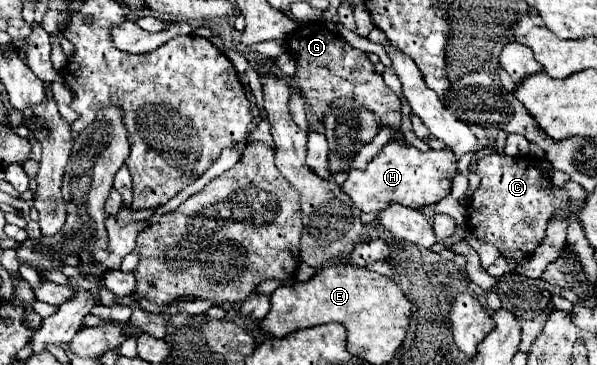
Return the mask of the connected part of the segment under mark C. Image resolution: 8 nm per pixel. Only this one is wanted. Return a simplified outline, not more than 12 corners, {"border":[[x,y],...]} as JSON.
{"border":[[491,154],[467,228],[501,256],[545,238],[567,196],[539,188],[537,160]]}

